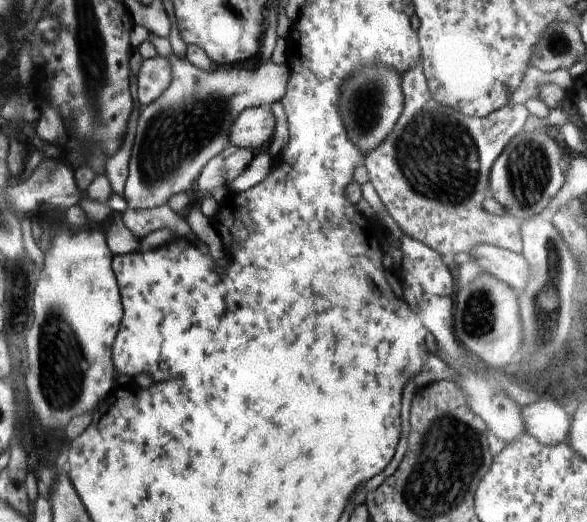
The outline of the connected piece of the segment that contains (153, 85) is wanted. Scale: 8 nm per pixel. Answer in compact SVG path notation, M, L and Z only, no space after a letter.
M156 56L144 60L138 74L137 100L143 106L155 103L173 80L171 62L167 57Z

